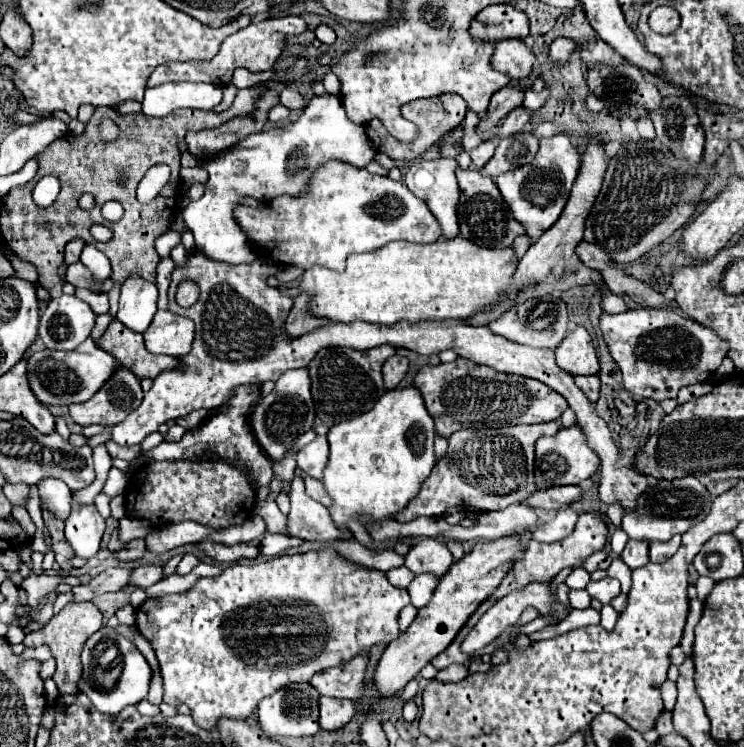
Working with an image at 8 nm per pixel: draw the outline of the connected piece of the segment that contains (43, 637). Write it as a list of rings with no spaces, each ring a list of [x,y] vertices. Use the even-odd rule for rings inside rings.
[[[69,603],[61,609],[59,615],[55,615],[49,621],[49,625],[45,625],[43,629],[31,631],[23,643],[29,647],[47,645],[51,649],[55,663],[57,663],[57,671],[53,675],[53,681],[57,683],[61,695],[73,695],[73,693],[79,693],[79,679],[81,679],[81,671],[83,671],[83,665],[81,665],[83,645],[101,627],[103,627],[103,615],[93,603]]]

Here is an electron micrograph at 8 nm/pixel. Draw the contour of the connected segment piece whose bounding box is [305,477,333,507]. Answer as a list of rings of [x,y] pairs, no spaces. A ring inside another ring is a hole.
[[[305,477],[305,487],[307,487],[307,493],[309,493],[315,501],[323,503],[325,507],[329,507],[329,505],[333,503],[331,497],[327,495],[327,491],[325,491],[325,487],[323,487],[321,481],[315,481],[315,479],[311,479],[311,477]]]

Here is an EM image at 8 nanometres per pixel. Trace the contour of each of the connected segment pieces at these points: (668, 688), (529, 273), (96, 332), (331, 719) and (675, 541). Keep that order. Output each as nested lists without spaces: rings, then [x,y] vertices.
[[[665,681],[663,687],[661,687],[661,693],[663,693],[663,703],[665,703],[665,709],[667,711],[673,711],[675,707],[675,701],[677,701],[677,685],[673,681]]]
[[[591,137],[585,153],[583,153],[583,161],[581,161],[581,169],[579,169],[579,175],[575,179],[575,185],[571,189],[571,197],[567,201],[567,207],[563,209],[563,215],[557,219],[557,223],[547,229],[543,233],[543,237],[539,237],[531,247],[529,251],[525,253],[525,257],[519,261],[519,267],[517,267],[517,273],[515,273],[515,281],[517,283],[525,283],[525,287],[521,289],[521,293],[517,295],[517,299],[507,299],[503,297],[501,303],[493,309],[493,311],[483,311],[471,319],[467,319],[469,323],[475,323],[475,325],[487,325],[491,323],[493,319],[497,319],[499,315],[503,315],[509,307],[517,305],[517,303],[523,303],[525,299],[531,299],[531,297],[539,297],[539,295],[547,295],[551,293],[553,289],[559,289],[559,291],[567,291],[575,285],[597,285],[601,289],[601,307],[603,311],[607,313],[619,313],[619,311],[625,311],[627,305],[623,301],[623,297],[611,293],[603,281],[603,277],[593,271],[593,269],[587,269],[581,265],[579,257],[575,255],[575,245],[583,239],[583,229],[585,229],[585,219],[599,195],[599,189],[601,189],[601,183],[603,183],[603,177],[605,177],[605,171],[607,171],[607,153],[605,153],[605,147],[603,147],[603,141],[599,141],[597,137]]]
[[[107,313],[107,315],[99,315],[97,317],[97,321],[95,321],[95,327],[93,327],[93,341],[97,341],[103,333],[105,333],[105,329],[107,329],[107,325],[113,321],[113,317]]]
[[[321,697],[319,703],[321,715],[319,725],[325,731],[337,731],[343,725],[347,725],[355,715],[355,705],[349,699],[333,699],[333,697]]]
[[[675,535],[675,537],[671,537],[669,541],[665,541],[665,543],[651,543],[651,561],[653,563],[663,563],[663,561],[667,561],[669,557],[673,557],[675,553],[677,553],[677,549],[681,547],[681,535]]]

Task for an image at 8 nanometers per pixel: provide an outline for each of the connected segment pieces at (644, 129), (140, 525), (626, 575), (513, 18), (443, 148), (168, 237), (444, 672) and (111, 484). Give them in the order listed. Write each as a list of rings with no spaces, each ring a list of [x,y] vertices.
[[[649,117],[637,121],[637,131],[639,131],[639,135],[641,135],[643,139],[647,139],[647,141],[655,139],[655,129],[653,129],[653,123],[651,123]]]
[[[123,517],[119,521],[119,538],[123,543],[128,543],[135,538],[145,538],[153,531],[153,526],[145,519]]]
[[[613,559],[611,567],[607,569],[607,575],[613,577],[613,579],[619,579],[619,581],[621,581],[621,591],[623,591],[625,595],[629,593],[632,584],[632,570],[629,569],[621,559]]]
[[[491,5],[485,7],[471,23],[473,39],[501,41],[509,37],[525,39],[529,35],[529,19],[523,11],[513,5]]]
[[[459,125],[453,133],[445,135],[445,137],[439,141],[439,153],[441,153],[443,157],[455,159],[455,157],[463,151],[463,147],[461,147],[463,137],[465,137],[465,131],[463,131],[463,125]]]
[[[167,231],[167,233],[163,233],[161,237],[155,239],[157,253],[159,253],[161,257],[167,257],[167,255],[171,253],[171,249],[173,249],[179,241],[181,241],[181,235],[179,235],[179,233],[175,233],[175,231]]]
[[[451,665],[447,669],[441,669],[435,679],[445,681],[445,683],[455,683],[455,681],[463,681],[465,677],[467,677],[467,667],[465,665]]]
[[[112,466],[109,471],[109,477],[103,487],[103,493],[107,493],[109,497],[115,497],[115,495],[125,495],[125,491],[128,491],[128,479],[124,477],[123,473],[118,468]]]

